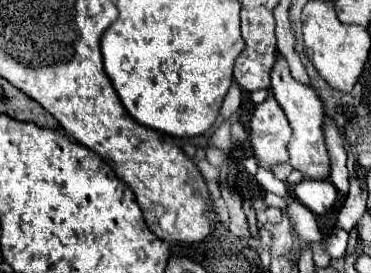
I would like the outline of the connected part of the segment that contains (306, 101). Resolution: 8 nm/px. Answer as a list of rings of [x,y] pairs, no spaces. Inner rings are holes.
[[[279,53],[275,59],[275,65],[271,69],[271,91],[273,97],[279,101],[283,107],[291,127],[293,127],[293,137],[291,143],[287,145],[289,155],[291,155],[291,165],[303,173],[305,179],[327,179],[329,177],[329,155],[325,149],[325,139],[323,139],[323,103],[319,95],[309,87],[299,83],[289,69],[287,59]]]

